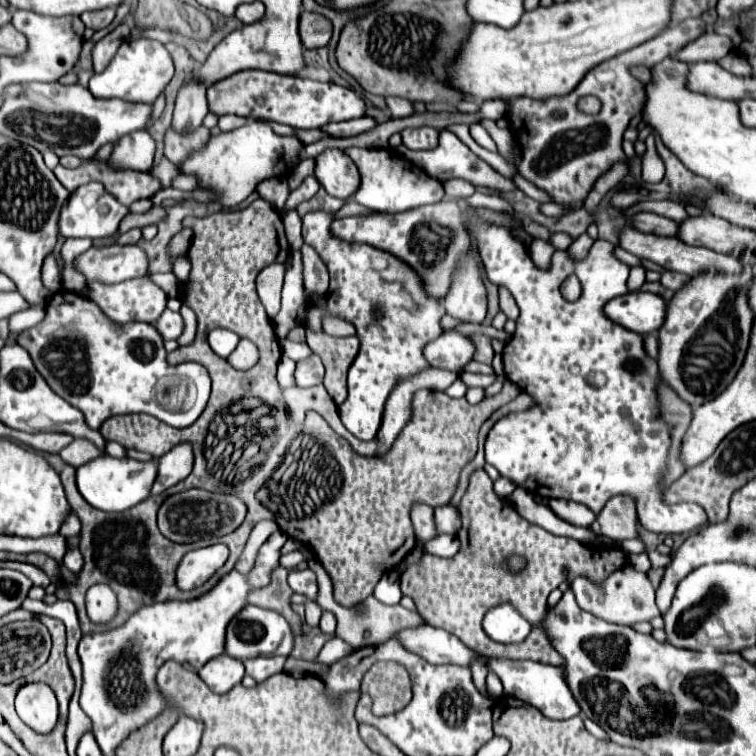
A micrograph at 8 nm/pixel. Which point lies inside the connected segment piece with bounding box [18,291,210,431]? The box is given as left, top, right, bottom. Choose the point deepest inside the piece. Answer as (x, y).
(102, 370)

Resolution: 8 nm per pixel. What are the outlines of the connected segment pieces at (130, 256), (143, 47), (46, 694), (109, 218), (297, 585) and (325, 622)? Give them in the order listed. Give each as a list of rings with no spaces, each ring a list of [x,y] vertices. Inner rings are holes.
[[[112,245],[98,251],[86,251],[76,259],[76,267],[92,279],[118,283],[148,273],[148,255],[140,245]]]
[[[126,39],[108,67],[90,77],[90,91],[100,99],[124,99],[132,103],[154,103],[174,75],[174,61],[166,47],[152,39]]]
[[[28,683],[16,695],[20,719],[36,733],[48,735],[58,723],[58,701],[46,683]]]
[[[92,181],[86,185],[80,185],[76,191],[70,193],[68,201],[60,209],[58,217],[58,235],[60,237],[90,237],[90,239],[104,239],[112,237],[116,233],[118,223],[124,219],[124,215],[130,209],[122,205],[114,195],[110,195],[102,183]]]
[[[310,569],[304,571],[290,571],[288,573],[288,585],[292,587],[294,593],[304,595],[308,601],[318,599],[318,583],[316,583],[316,573]]]
[[[324,611],[322,613],[322,619],[320,619],[319,627],[322,632],[328,633],[329,635],[335,634],[337,626],[336,617],[332,615],[332,613],[328,613],[328,611]]]

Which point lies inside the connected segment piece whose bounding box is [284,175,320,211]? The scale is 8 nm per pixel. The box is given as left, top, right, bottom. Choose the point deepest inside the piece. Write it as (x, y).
(307, 190)

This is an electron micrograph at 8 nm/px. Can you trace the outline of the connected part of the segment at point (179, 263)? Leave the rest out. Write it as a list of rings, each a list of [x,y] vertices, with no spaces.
[[[178,257],[178,259],[174,261],[174,275],[176,275],[182,283],[186,283],[186,281],[190,279],[190,261]]]

